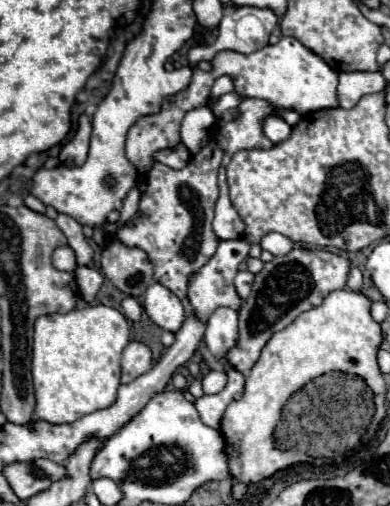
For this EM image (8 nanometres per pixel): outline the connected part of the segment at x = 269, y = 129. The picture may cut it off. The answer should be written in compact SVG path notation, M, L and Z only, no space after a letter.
M269 115L265 121L263 121L263 133L269 141L273 143L281 143L289 137L291 133L291 127L277 115Z

